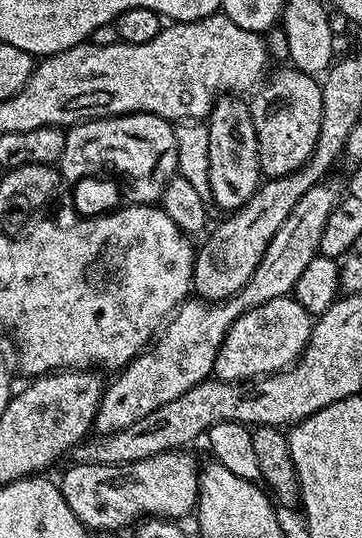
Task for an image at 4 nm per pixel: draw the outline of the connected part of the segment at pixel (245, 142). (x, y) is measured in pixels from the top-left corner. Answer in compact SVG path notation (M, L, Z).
M224 93L215 100L213 106L211 106L211 112L207 114L205 120L205 126L209 133L209 185L211 186L211 199L219 207L224 207L224 212L230 213L237 210L238 207L243 207L247 202L255 196L255 192L259 190L261 186L261 180L264 178L263 170L259 168L259 150L257 149L257 129L253 129L253 117L251 116L251 105L246 98L240 97L235 93Z

